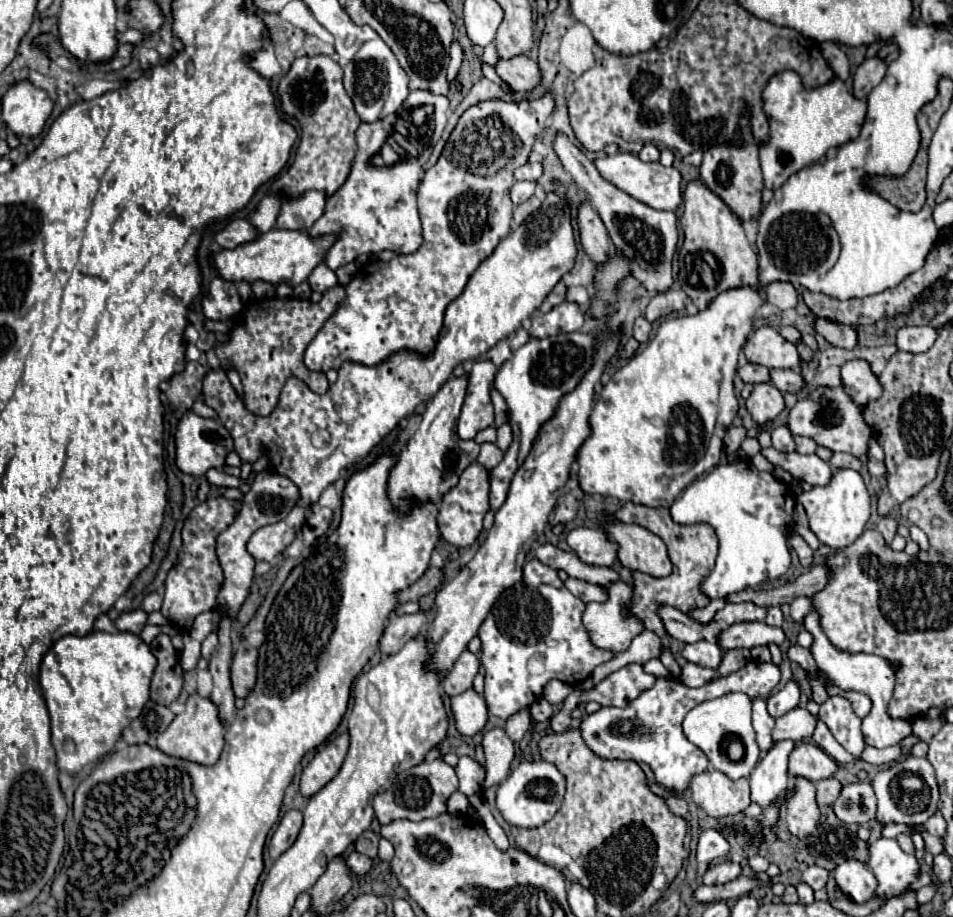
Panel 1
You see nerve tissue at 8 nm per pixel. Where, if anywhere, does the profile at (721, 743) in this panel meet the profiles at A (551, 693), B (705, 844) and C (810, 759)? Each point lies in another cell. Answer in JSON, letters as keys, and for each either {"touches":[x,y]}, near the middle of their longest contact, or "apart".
{"A":"apart","B":"apart","C":"apart"}

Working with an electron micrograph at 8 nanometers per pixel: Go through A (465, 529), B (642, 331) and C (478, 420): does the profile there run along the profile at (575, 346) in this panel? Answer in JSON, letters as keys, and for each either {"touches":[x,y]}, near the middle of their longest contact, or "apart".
{"A":{"touches":[489,490]},"B":"apart","C":{"touches":[494,376]}}

